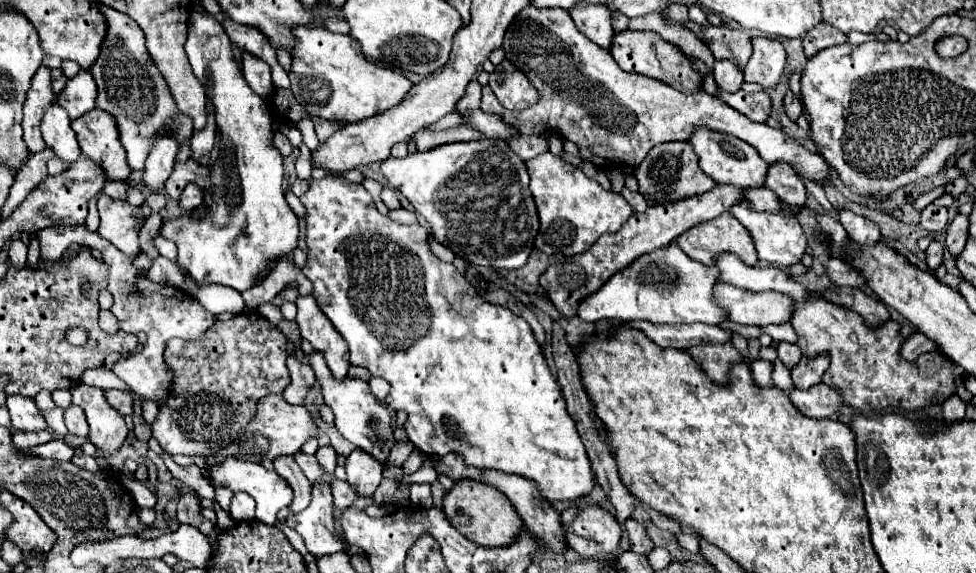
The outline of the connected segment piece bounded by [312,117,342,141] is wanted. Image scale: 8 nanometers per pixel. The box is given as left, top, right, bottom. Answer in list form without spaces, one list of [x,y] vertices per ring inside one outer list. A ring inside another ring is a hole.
[[[314,117],[314,127],[316,127],[316,135],[320,141],[326,141],[332,133],[336,133],[338,129],[342,129],[336,121],[322,121],[320,117]]]

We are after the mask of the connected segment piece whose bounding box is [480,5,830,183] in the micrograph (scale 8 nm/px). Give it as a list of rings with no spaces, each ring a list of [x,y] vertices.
[[[534,5],[526,7],[508,27],[502,49],[506,51],[506,59],[538,89],[540,99],[526,111],[508,111],[485,85],[480,108],[488,113],[502,113],[506,123],[514,125],[522,135],[540,135],[546,131],[558,133],[576,143],[584,161],[598,167],[638,167],[654,145],[686,141],[696,127],[708,127],[750,143],[768,165],[784,161],[808,181],[826,183],[830,179],[830,167],[824,157],[820,153],[810,153],[782,129],[754,123],[704,91],[686,95],[662,81],[622,71],[606,49],[598,49],[598,45],[576,29],[568,11],[534,9]]]

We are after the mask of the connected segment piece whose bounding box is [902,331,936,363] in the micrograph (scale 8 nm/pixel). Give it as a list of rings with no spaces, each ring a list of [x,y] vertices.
[[[914,333],[912,337],[908,337],[906,339],[906,343],[904,343],[904,347],[902,347],[902,355],[904,355],[904,359],[906,361],[916,361],[922,353],[926,353],[926,351],[934,351],[936,349],[936,343],[932,341],[932,339],[928,339],[924,333]]]

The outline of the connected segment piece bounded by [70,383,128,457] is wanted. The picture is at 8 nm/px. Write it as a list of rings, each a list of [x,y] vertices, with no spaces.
[[[80,383],[70,391],[72,391],[72,403],[82,407],[88,417],[90,425],[88,439],[100,449],[102,457],[110,457],[116,449],[122,447],[128,435],[124,417],[108,403],[106,393],[100,387]]]

